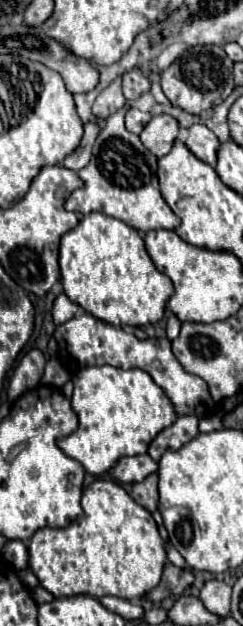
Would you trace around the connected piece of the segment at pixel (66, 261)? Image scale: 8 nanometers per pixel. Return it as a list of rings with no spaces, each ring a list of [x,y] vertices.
[[[90,212],[86,216],[82,216],[80,224],[62,236],[60,270],[62,270],[64,294],[72,302],[80,304],[94,318],[108,322],[112,326],[120,326],[120,328],[128,328],[128,326],[134,328],[134,326],[146,326],[146,324],[158,322],[164,316],[166,302],[174,294],[172,280],[166,274],[156,270],[156,266],[152,264],[152,260],[144,248],[144,240],[138,234],[138,230],[130,228],[128,224],[124,224],[118,218],[112,218],[112,216],[106,216],[100,212]]]

